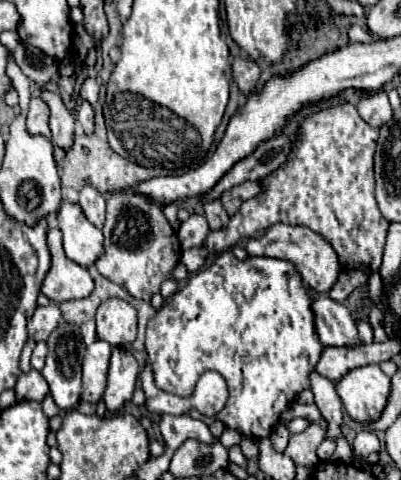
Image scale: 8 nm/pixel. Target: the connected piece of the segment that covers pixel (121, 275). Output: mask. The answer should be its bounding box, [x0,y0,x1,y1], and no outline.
[94,190,182,300]

